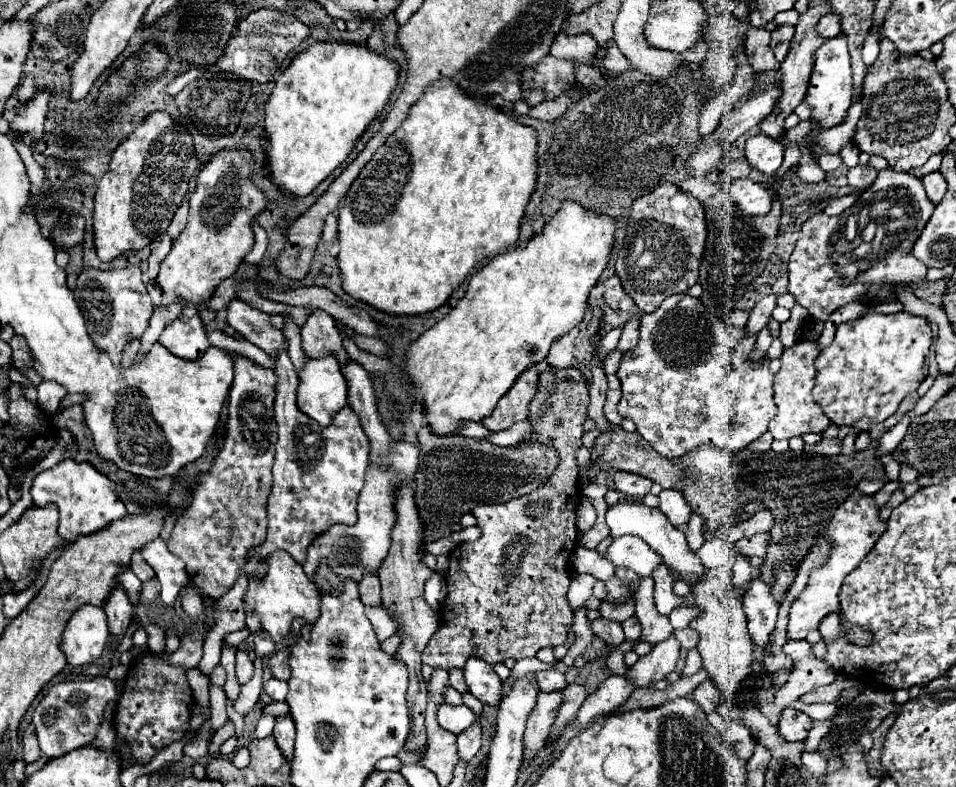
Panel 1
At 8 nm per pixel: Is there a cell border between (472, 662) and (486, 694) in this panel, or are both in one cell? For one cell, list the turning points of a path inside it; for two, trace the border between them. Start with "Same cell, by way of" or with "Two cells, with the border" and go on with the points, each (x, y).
Same cell, by way of (487, 677), (494, 689)

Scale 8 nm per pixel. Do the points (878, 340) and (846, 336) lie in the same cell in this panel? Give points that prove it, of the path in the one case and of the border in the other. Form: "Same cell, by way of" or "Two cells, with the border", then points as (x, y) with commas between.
Same cell, by way of (859, 333)

